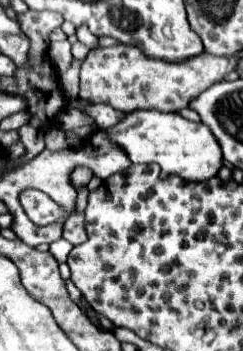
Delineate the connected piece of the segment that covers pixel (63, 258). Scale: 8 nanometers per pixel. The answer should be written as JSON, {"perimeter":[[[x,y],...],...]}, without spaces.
{"perimeter":[[[60,238],[59,240],[50,244],[49,251],[59,264],[65,263],[67,261],[67,257],[72,250],[73,246],[64,238]]]}

